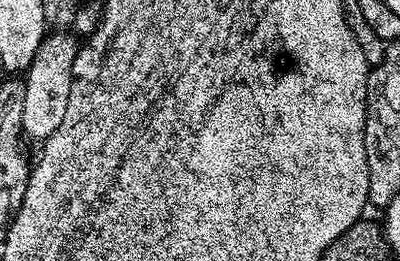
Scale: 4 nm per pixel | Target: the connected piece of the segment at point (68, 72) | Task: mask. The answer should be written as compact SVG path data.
M49 31L24 74L24 111L21 126L27 139L45 141L50 138L52 132L56 132L64 120L68 95L72 88L72 66L75 64L80 45L77 37L71 31L68 32Z

